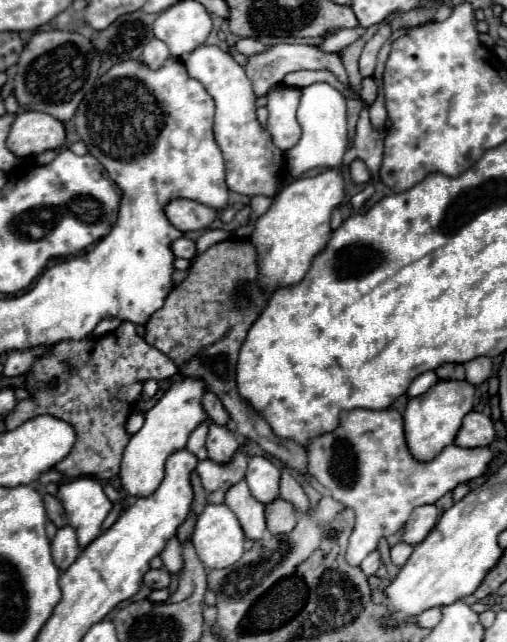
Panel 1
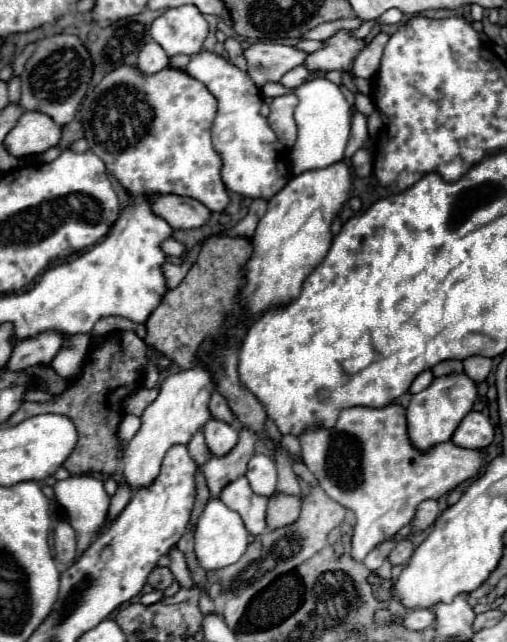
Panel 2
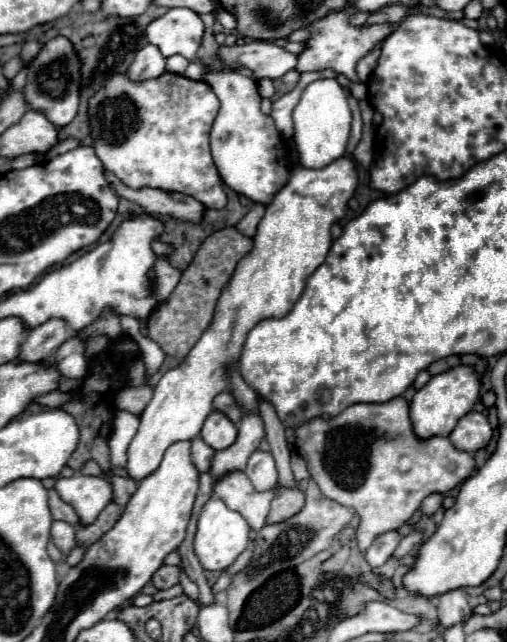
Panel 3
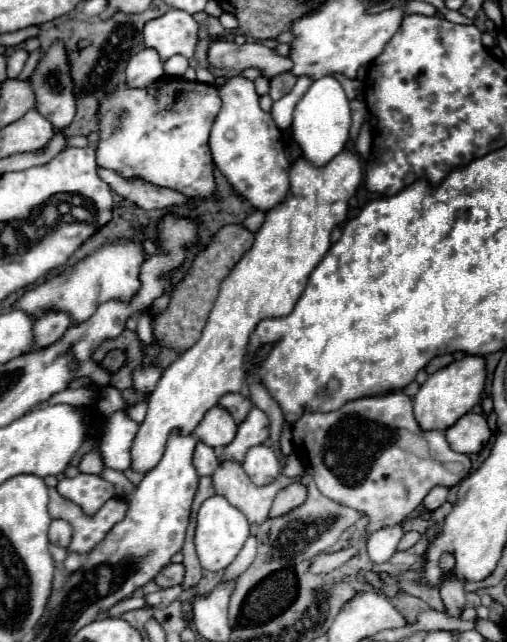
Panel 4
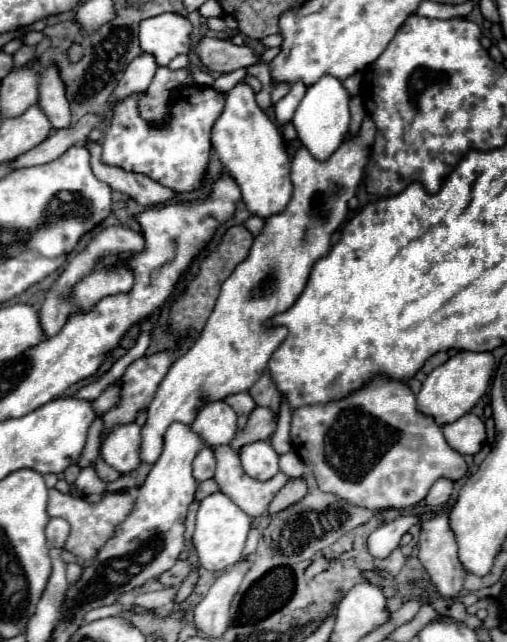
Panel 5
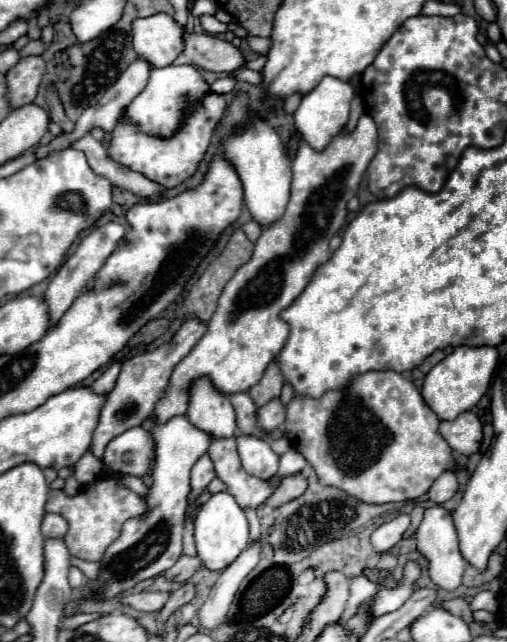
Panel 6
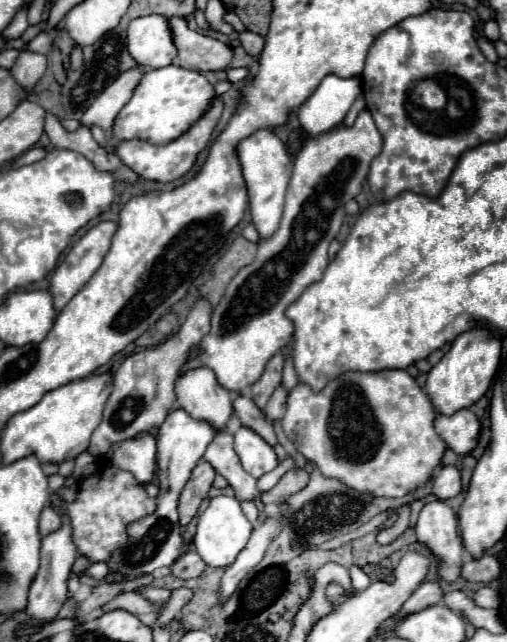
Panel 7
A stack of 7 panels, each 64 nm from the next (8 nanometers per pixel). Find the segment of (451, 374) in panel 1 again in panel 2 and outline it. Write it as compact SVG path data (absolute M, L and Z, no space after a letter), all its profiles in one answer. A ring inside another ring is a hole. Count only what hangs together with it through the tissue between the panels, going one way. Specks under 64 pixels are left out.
M446 360L440 362L432 368L434 376L448 376L448 374L460 374L462 372L462 362L460 360Z

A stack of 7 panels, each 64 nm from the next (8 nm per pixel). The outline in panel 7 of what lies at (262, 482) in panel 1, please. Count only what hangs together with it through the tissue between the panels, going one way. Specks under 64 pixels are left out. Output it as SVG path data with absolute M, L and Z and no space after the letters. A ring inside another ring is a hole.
M240 428L234 438L234 450L240 456L240 462L248 474L260 478L262 474L274 470L278 466L278 458L270 444L266 444L256 432L250 428Z

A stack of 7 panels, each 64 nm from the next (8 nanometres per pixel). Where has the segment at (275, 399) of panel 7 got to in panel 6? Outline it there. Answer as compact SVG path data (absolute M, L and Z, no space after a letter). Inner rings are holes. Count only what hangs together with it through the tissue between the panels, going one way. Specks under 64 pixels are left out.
M278 398L268 402L266 406L258 408L258 412L256 412L256 424L266 434L280 428L284 424L284 418L286 418L286 408L282 406L282 402Z

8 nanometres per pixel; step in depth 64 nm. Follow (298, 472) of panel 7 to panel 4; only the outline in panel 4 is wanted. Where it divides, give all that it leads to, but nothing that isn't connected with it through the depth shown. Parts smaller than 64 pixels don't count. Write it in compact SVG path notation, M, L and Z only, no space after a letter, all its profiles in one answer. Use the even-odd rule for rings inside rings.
M298 482L288 484L284 490L280 490L274 498L274 504L270 508L270 518L278 518L282 514L288 514L290 510L302 506L302 502L306 500L306 488Z

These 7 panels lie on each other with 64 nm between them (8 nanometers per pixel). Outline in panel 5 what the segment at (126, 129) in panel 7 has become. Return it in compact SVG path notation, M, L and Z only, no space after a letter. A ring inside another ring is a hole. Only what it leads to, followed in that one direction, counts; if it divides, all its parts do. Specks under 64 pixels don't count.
M160 68L150 84L150 88L140 96L140 112L148 122L162 124L168 116L168 100L170 94L180 86L196 84L192 78L192 70L170 70Z

